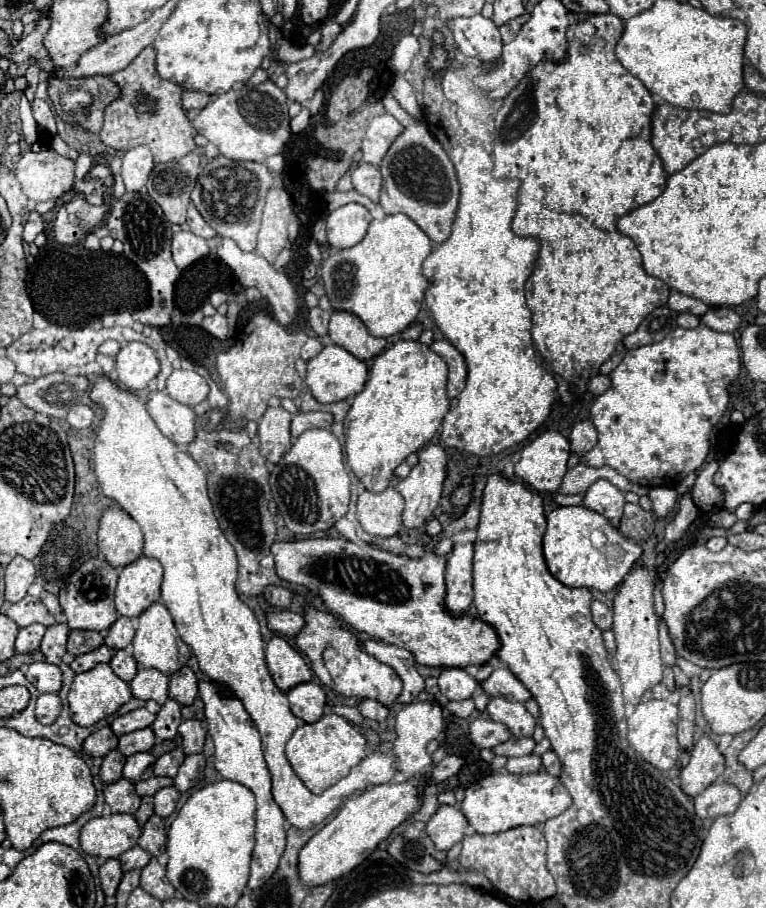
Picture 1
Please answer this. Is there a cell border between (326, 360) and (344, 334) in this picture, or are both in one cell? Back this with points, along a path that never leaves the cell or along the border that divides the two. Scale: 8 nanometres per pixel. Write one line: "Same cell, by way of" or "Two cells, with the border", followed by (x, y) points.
Two cells, with the border (331, 343), (341, 346), (350, 354), (356, 356), (356, 358), (368, 363)

